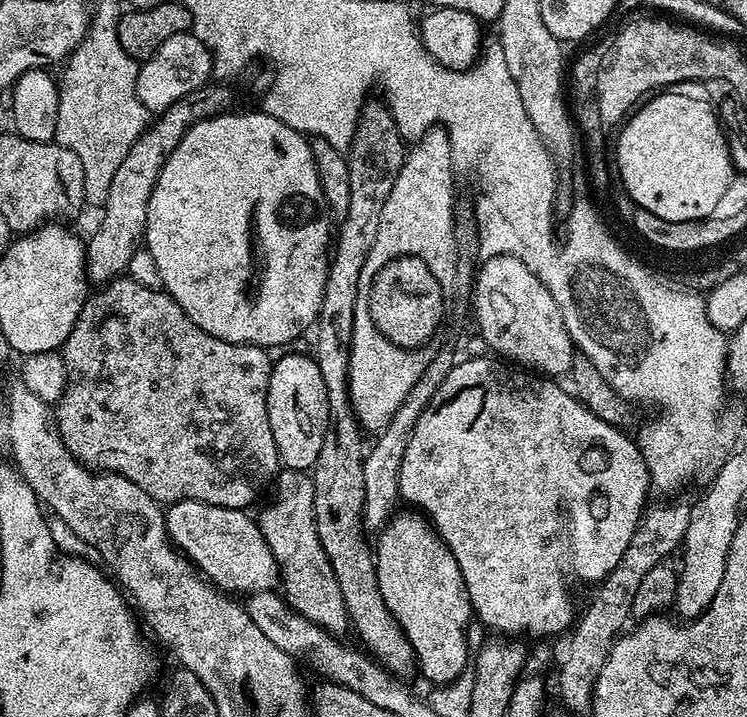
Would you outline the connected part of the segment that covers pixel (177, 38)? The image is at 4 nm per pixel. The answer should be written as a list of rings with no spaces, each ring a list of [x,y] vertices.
[[[191,31],[174,34],[174,38],[166,38],[166,42],[154,50],[152,57],[139,65],[136,83],[138,98],[148,113],[159,114],[186,98],[186,94],[205,87],[211,76],[212,56],[208,47],[197,36],[193,36]]]

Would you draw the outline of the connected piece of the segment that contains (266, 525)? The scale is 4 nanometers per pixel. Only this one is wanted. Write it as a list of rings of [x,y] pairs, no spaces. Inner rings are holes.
[[[284,470],[274,481],[276,497],[261,510],[258,523],[270,554],[280,567],[279,583],[288,606],[302,618],[333,634],[349,631],[348,611],[338,586],[338,578],[322,550],[314,514],[314,486],[312,477],[304,470]]]

